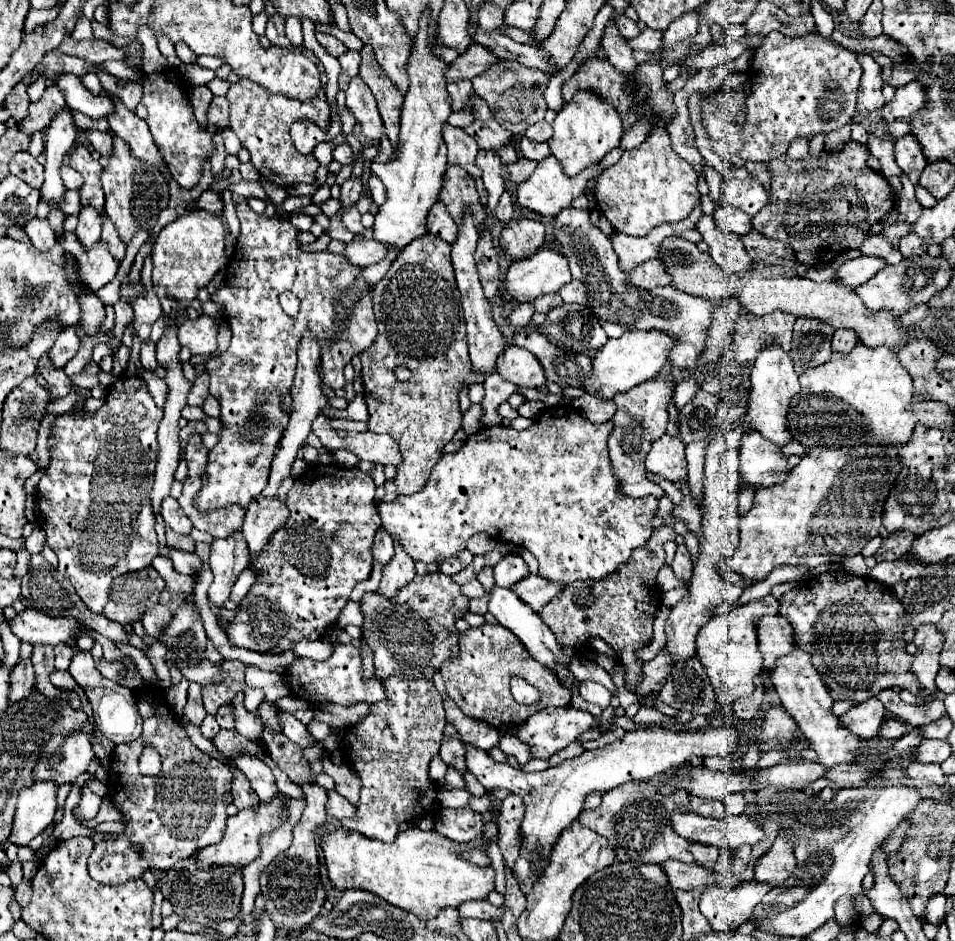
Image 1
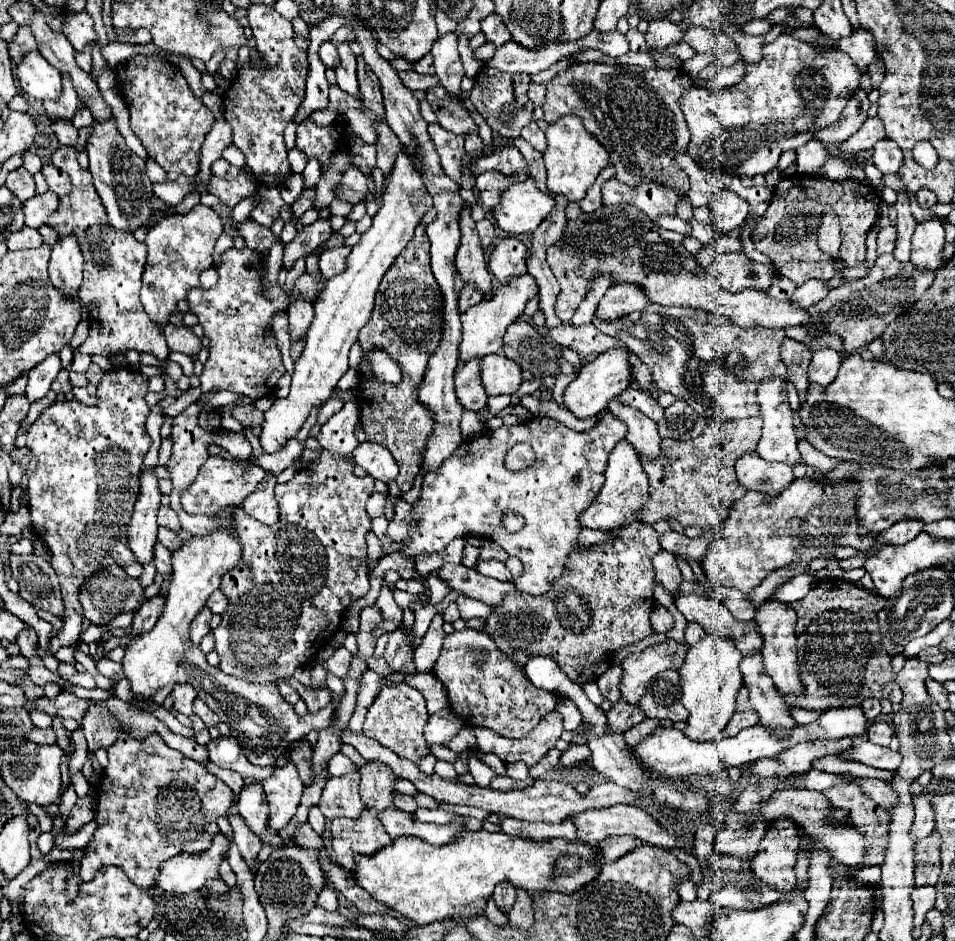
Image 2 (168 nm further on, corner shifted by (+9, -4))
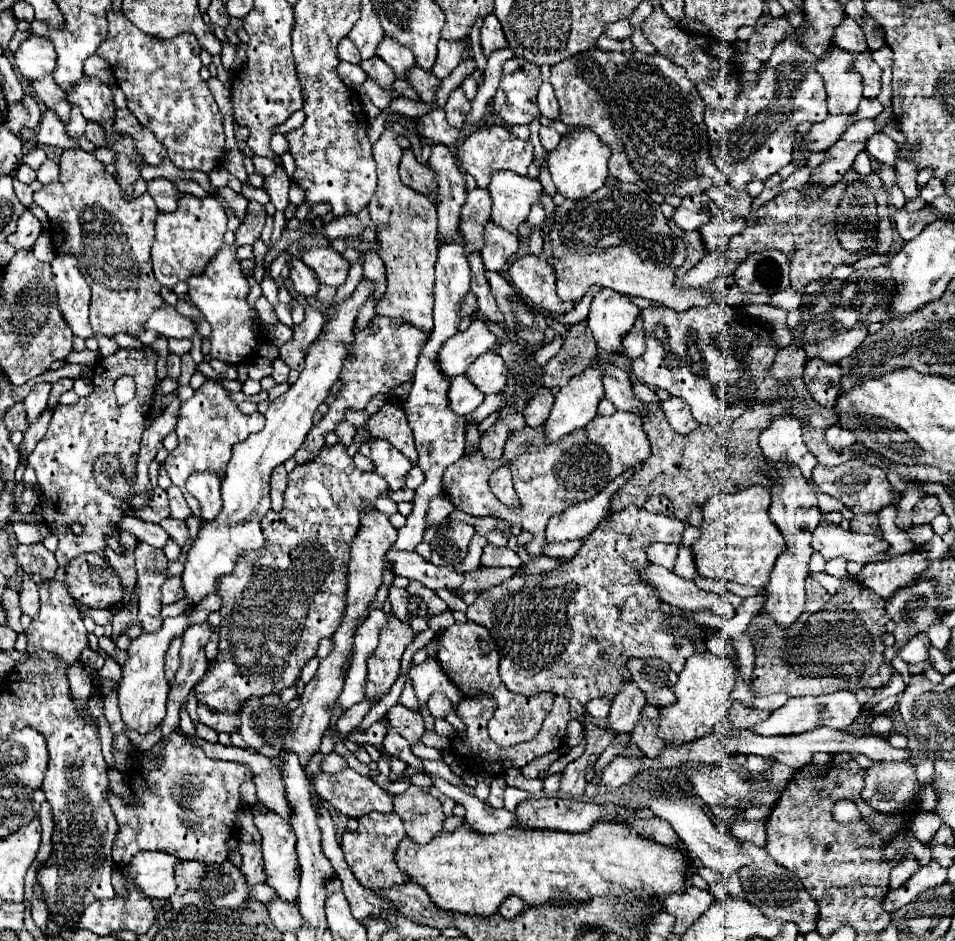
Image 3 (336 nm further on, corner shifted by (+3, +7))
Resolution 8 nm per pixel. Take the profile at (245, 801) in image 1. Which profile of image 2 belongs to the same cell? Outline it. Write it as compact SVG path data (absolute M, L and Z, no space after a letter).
M231 815L229 821L233 827L233 837L235 837L233 841L239 847L243 861L253 873L257 873L257 857L261 851L261 841L257 839L257 835L253 835L253 831L249 831L249 827L245 827L245 821L241 819L241 815Z

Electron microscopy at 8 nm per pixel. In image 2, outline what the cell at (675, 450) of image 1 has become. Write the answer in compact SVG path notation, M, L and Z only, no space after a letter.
M619 397L611 399L607 403L607 411L611 415L615 415L617 419L621 419L629 431L627 431L627 441L647 459L655 459L659 455L659 447L661 447L661 437L653 433L653 427L657 427L657 423L649 417L645 417L641 411L623 405L619 401Z

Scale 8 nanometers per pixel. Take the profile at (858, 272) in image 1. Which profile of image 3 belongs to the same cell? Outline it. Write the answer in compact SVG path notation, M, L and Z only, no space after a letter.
M787 288L787 290L779 292L779 294L773 294L773 298L771 298L769 304L779 306L779 308L783 308L787 312L793 312L793 310L797 310L801 306L801 300L803 300L803 290Z

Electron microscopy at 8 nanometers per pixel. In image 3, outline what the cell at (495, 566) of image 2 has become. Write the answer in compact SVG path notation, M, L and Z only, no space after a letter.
M487 544L483 548L483 556L481 556L481 566L485 568L517 568L521 564L517 552L509 550L507 546L497 548L493 544Z

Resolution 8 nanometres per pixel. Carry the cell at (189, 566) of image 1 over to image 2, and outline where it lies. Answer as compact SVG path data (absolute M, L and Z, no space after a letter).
M155 543L155 555L153 555L155 567L161 575L169 575L171 573L171 551L165 549L161 543Z

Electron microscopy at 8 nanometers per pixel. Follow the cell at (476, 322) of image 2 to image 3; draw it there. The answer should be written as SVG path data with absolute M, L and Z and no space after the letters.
M473 320L467 330L451 336L439 350L443 374L449 378L463 374L477 356L493 350L495 344L497 336L489 330L489 326L481 320Z

